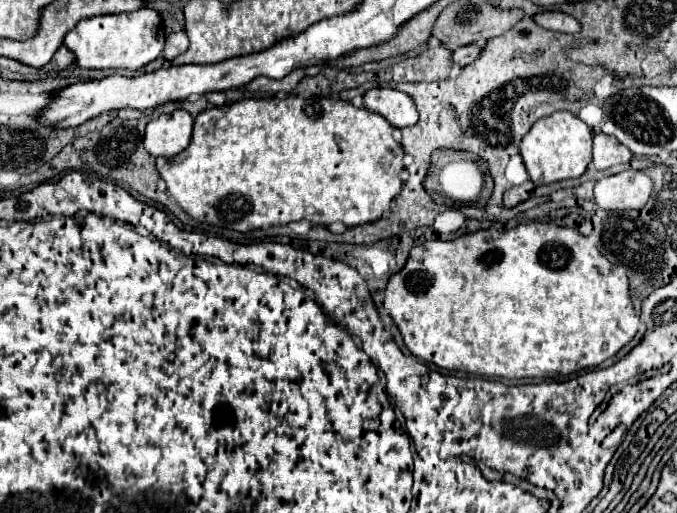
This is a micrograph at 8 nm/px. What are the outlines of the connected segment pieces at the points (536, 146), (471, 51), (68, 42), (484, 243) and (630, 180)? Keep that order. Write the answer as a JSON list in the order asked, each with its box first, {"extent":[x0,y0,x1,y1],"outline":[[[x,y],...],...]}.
[{"extent":[520,110,592,186],"outline":[[[560,110],[542,118],[530,128],[530,132],[522,138],[520,154],[524,158],[530,180],[536,186],[552,184],[568,178],[580,178],[586,172],[588,164],[592,162],[592,132],[578,116]]]},{"extent":[452,44,482,66],"outline":[[[476,44],[456,48],[456,50],[452,52],[452,62],[454,62],[456,66],[466,66],[466,64],[474,62],[474,60],[480,56],[480,52],[482,52],[482,48],[476,46]]]},{"extent":[64,8,164,70],"outline":[[[140,8],[134,12],[122,14],[106,14],[92,16],[88,20],[80,20],[72,32],[64,38],[64,46],[74,54],[74,64],[80,68],[126,68],[140,70],[148,62],[156,60],[164,48],[164,30],[162,18],[152,8]]]},{"extent":[384,222,640,378],"outline":[[[528,222],[520,224],[512,230],[478,230],[472,234],[464,234],[456,240],[430,240],[416,248],[412,248],[406,266],[390,276],[386,292],[384,292],[384,308],[392,316],[392,320],[398,324],[406,348],[426,360],[436,364],[438,368],[446,370],[460,370],[468,374],[488,376],[488,378],[554,378],[554,376],[568,376],[574,372],[580,372],[584,368],[592,368],[602,364],[604,360],[612,358],[622,346],[626,346],[638,332],[640,318],[634,312],[632,298],[630,298],[630,286],[628,286],[628,274],[624,268],[610,264],[606,256],[600,254],[600,250],[590,242],[588,236],[580,234],[574,228],[558,226],[552,222]]]},{"extent":[594,170,652,210],"outline":[[[624,170],[614,176],[604,176],[594,186],[596,204],[602,210],[632,210],[642,208],[652,192],[652,178],[642,170]]]}]

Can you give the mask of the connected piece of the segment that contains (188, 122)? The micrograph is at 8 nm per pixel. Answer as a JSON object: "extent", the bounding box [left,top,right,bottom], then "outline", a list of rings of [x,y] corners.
{"extent":[144,110,194,158],"outline":[[[186,110],[160,114],[150,120],[144,134],[144,148],[154,158],[172,158],[180,154],[192,138],[194,118]]]}

